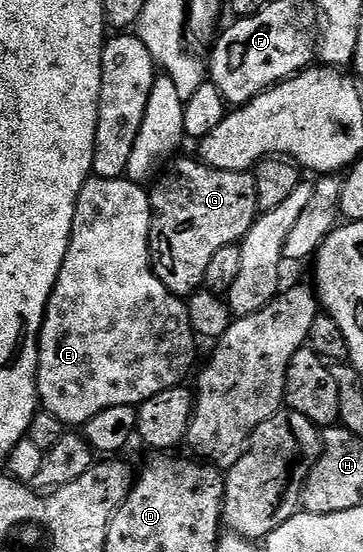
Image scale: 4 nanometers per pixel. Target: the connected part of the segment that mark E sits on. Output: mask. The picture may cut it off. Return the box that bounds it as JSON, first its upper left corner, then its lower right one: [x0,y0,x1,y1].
[38,176,192,427]

